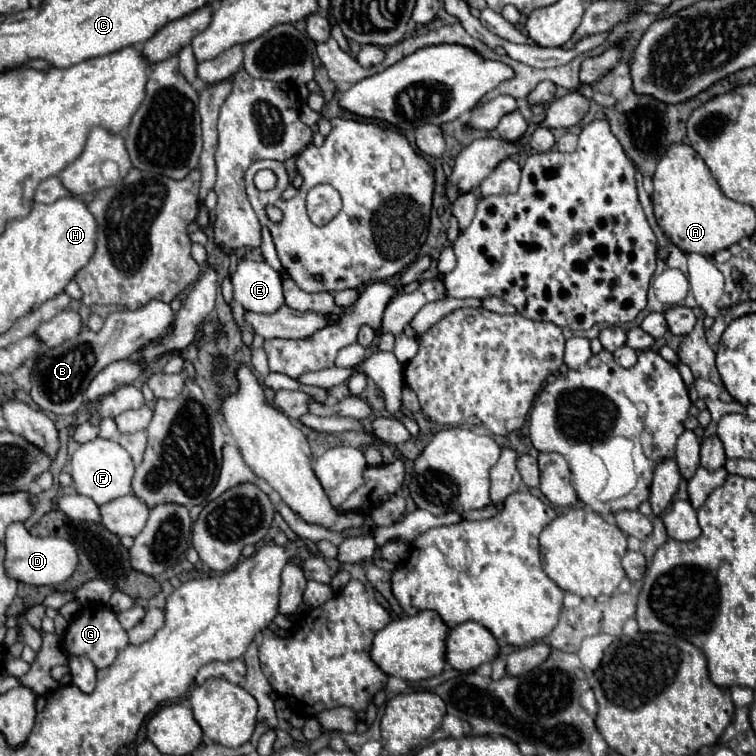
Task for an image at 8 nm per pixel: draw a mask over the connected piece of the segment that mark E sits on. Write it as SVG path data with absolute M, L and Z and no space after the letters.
M240 261L234 275L234 301L246 311L272 313L284 305L282 279L266 261Z

